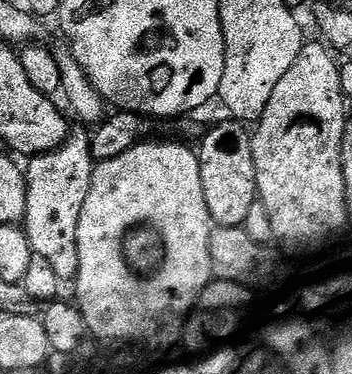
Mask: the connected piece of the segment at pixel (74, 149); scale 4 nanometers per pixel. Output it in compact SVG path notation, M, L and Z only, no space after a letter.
M74 129L61 146L32 157L25 166L27 208L22 220L25 236L28 238L29 246L34 255L47 258L47 262L51 264L51 270L55 272L58 278L65 278L65 276L69 278L76 273L78 210L81 208L82 200L89 189L90 179L93 177L95 167L90 152L90 135L86 129L78 129Z

